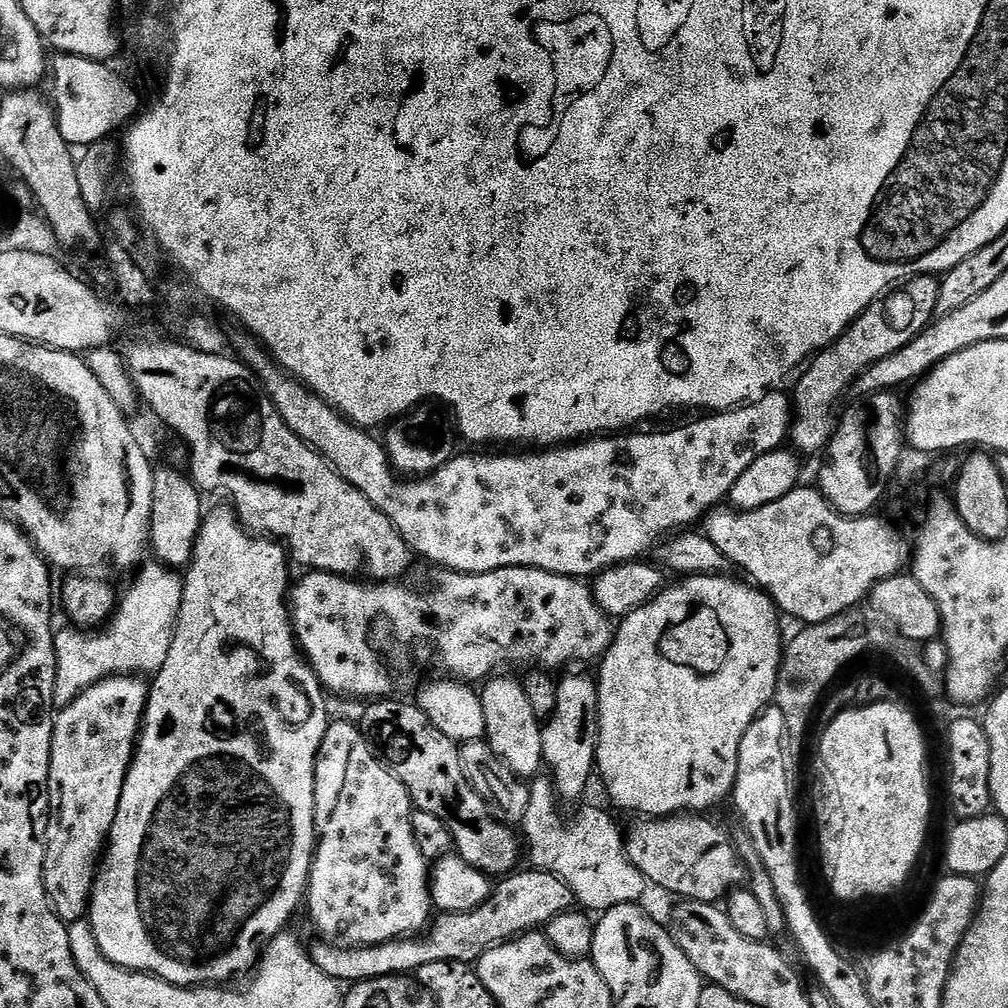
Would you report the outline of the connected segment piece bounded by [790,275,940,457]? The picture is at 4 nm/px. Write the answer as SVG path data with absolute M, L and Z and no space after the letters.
M935 275L913 276L903 281L895 290L879 296L831 346L811 357L810 363L803 369L804 377L796 384L794 395L790 444L797 453L807 457L827 449L838 419L835 404L850 392L856 379L867 368L872 368L874 362L890 358L894 350L902 350L906 342L932 323L936 316L939 289L940 282Z

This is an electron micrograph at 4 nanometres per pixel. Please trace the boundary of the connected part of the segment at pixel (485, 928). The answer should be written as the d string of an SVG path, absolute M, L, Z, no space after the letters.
M527 870L528 872L513 871L503 877L493 887L488 900L482 906L478 906L472 912L446 912L437 915L431 921L430 927L423 933L422 938L401 938L391 940L385 944L373 944L371 946L341 946L336 942L319 942L311 945L312 961L330 979L337 982L359 982L362 980L373 980L379 976L403 976L414 974L422 966L430 962L462 962L463 964L475 965L486 950L495 948L497 944L503 944L505 940L515 940L517 936L523 936L525 932L543 929L551 920L558 918L558 914L569 911L573 907L574 897L570 886L562 882L549 872L539 870Z

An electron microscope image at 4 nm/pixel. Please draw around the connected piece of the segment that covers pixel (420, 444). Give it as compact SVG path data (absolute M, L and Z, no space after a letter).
M439 402L422 403L416 408L411 408L409 412L403 412L402 415L397 416L387 425L386 431L388 433L382 436L382 447L388 453L389 464L404 478L430 476L442 466L446 466L446 462L450 462L458 452L458 448L456 448L456 440L458 441L456 418L447 404Z

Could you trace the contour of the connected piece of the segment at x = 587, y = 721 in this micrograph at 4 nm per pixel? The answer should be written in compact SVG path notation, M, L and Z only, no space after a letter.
M588 676L559 677L556 689L558 706L554 706L554 714L542 728L544 764L556 785L557 797L561 801L580 800L588 788L588 779L594 776L596 747L600 741L596 680Z

